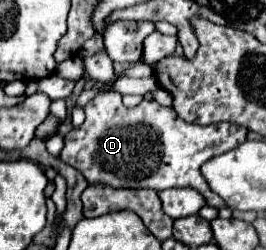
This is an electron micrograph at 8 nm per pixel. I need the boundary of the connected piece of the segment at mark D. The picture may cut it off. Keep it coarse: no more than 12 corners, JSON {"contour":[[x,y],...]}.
{"contour":[[117,91],[85,105],[61,159],[89,183],[193,187],[247,137]]}

